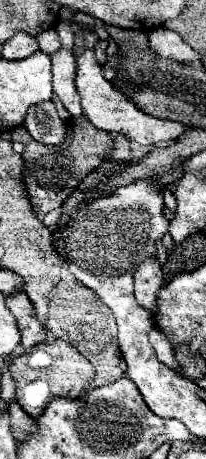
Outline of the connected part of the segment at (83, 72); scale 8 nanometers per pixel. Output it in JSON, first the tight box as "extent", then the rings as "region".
{"extent":[76,30,188,146],"region":[[[84,30],[84,38],[86,38],[86,52],[82,56],[76,56],[76,62],[78,62],[76,88],[78,88],[78,94],[82,98],[82,110],[84,110],[86,118],[96,128],[106,130],[106,132],[124,134],[126,138],[132,138],[132,140],[136,140],[138,144],[144,144],[144,146],[176,140],[180,134],[184,134],[188,130],[186,124],[172,122],[172,120],[158,120],[158,118],[154,118],[150,114],[144,114],[134,104],[130,104],[130,100],[126,96],[122,96],[120,92],[116,92],[112,88],[112,84],[104,78],[104,74],[100,70],[100,64],[94,58],[94,46],[98,42],[98,36],[92,34],[92,32],[88,32],[88,30]]]}

